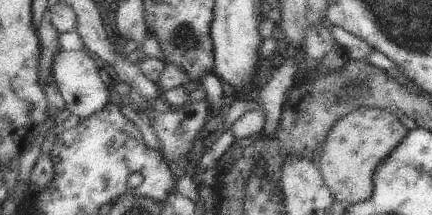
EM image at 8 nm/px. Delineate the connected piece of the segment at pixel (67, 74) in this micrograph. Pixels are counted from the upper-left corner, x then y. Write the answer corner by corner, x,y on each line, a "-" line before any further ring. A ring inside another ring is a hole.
61,49
55,55
52,74
55,77
59,91
67,102
67,111
78,115
81,119
97,114
111,102
112,91
106,83
101,67
98,66
89,49

